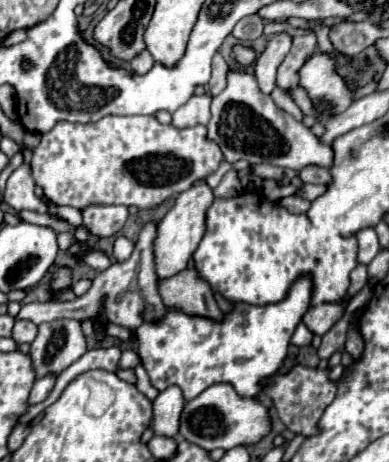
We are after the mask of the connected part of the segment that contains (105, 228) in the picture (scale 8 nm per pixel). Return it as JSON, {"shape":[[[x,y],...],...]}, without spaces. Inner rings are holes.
{"shape":[[[88,205],[82,209],[84,225],[98,237],[110,237],[122,229],[128,217],[124,205]]]}

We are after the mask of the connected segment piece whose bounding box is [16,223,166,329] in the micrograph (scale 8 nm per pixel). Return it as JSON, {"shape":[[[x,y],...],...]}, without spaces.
{"shape":[[[154,223],[144,225],[132,257],[128,261],[114,263],[106,271],[98,273],[86,295],[74,299],[72,303],[56,303],[56,301],[26,303],[26,305],[22,305],[16,319],[28,319],[36,325],[40,325],[44,321],[54,321],[60,317],[78,319],[78,321],[94,319],[100,311],[102,297],[106,297],[106,317],[108,317],[108,321],[112,321],[116,325],[122,325],[126,329],[138,329],[144,321],[160,321],[166,315],[166,307],[158,295],[158,283],[156,283],[156,273],[154,273],[154,255],[152,255],[154,237],[156,237],[156,225]]]}

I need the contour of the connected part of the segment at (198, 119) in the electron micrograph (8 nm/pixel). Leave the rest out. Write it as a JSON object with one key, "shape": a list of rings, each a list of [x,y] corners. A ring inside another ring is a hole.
{"shape":[[[194,95],[184,105],[180,105],[172,113],[172,125],[174,127],[194,127],[194,125],[206,125],[210,119],[210,103],[212,95]]]}

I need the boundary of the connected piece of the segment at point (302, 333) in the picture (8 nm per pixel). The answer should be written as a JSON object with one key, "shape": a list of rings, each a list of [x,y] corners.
{"shape":[[[300,323],[298,327],[296,327],[296,331],[294,331],[294,335],[291,337],[291,343],[293,345],[310,345],[312,343],[312,337],[314,337],[314,333],[304,325],[304,323]]]}

